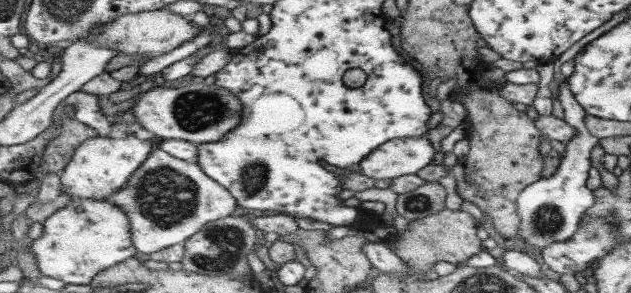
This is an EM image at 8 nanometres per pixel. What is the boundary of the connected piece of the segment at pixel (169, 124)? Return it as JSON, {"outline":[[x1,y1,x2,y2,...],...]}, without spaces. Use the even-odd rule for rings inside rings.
{"outline":[[212,77,210,83,180,85,177,88,154,86,135,95,131,111,137,120,162,139,185,139,200,145,216,143,240,125,243,118,243,103,231,89,220,87]]}

